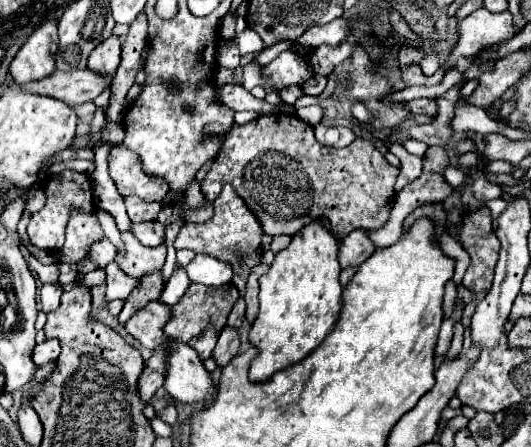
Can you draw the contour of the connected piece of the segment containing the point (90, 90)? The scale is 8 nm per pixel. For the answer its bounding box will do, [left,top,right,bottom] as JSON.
[21,68,113,106]

